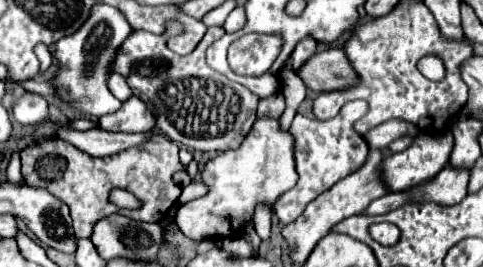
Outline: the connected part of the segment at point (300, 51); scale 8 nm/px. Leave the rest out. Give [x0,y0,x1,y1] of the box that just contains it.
[291,36,317,72]

